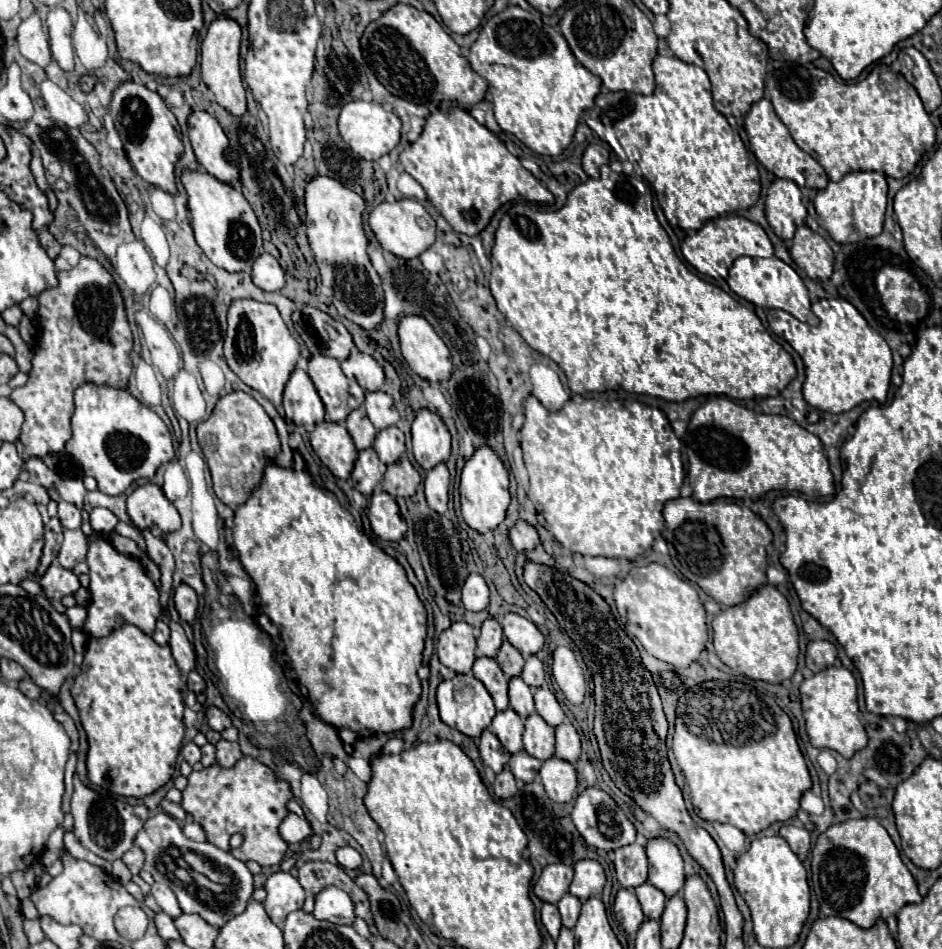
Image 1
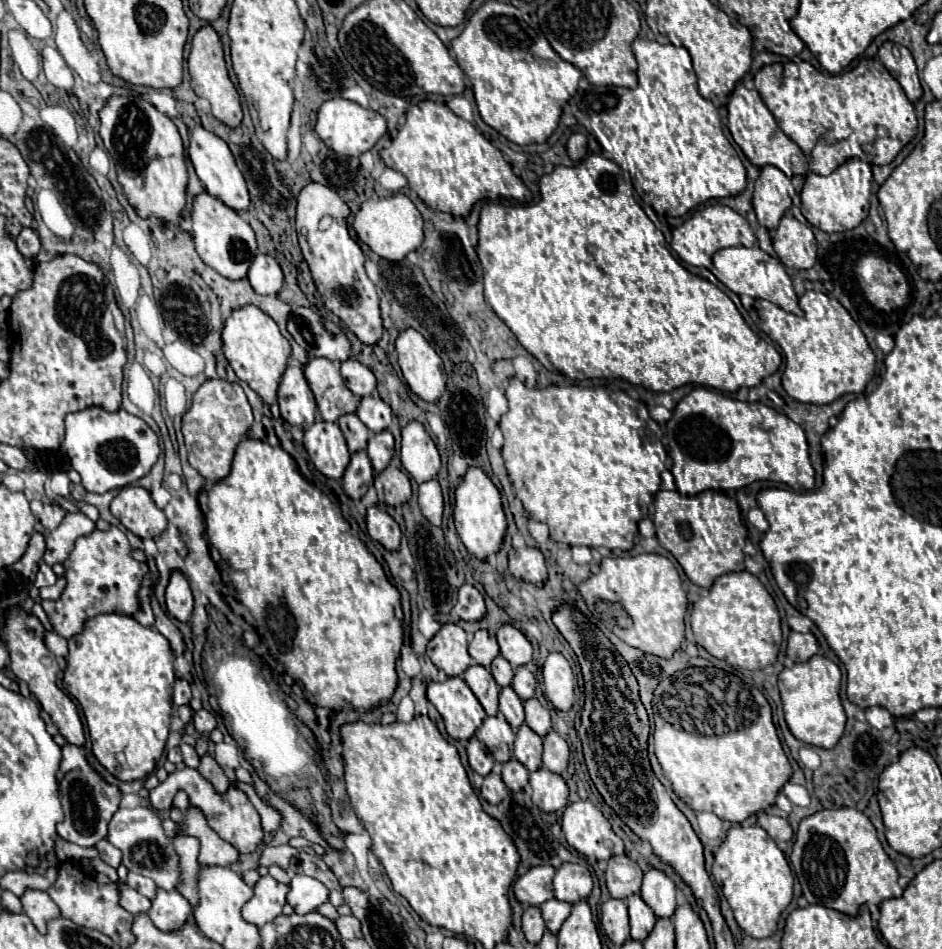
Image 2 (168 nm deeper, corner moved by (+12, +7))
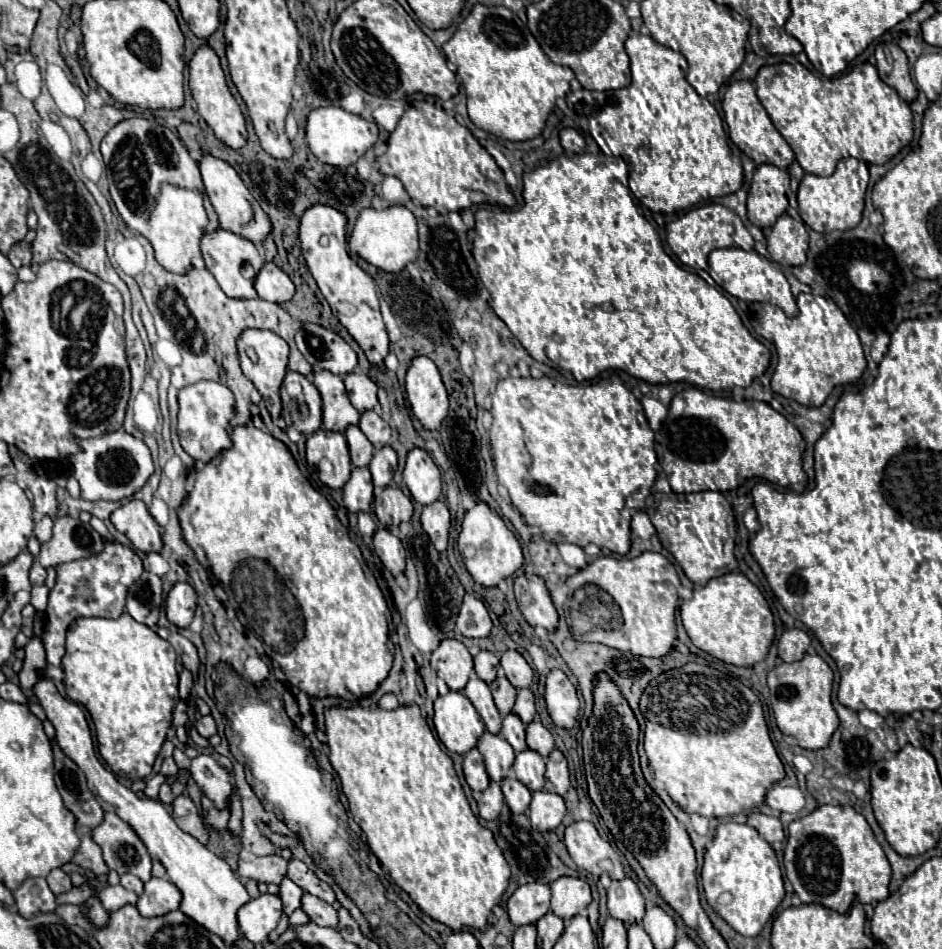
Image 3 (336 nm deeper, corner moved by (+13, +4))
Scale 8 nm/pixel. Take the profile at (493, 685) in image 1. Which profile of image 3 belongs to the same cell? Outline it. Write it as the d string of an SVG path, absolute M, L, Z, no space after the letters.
M471 675L467 687L463 689L463 695L473 703L473 707L475 707L477 713L481 715L481 719L483 719L483 723L485 723L485 729L487 729L489 733L495 733L495 735L497 735L497 733L501 731L503 715L497 711L487 683L483 683L477 675Z

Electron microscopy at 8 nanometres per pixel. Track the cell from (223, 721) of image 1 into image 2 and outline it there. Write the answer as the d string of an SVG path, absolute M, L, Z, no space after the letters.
M204 708L194 712L192 722L194 722L194 728L196 728L198 734L210 734L216 728L216 718L208 710L204 710Z

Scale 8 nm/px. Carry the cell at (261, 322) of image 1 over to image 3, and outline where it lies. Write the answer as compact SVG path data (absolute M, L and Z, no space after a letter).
M247 329L237 341L239 347L239 361L243 373L253 381L257 391L263 395L263 401L267 405L267 411L271 413L273 421L281 417L281 397L279 397L279 387L281 381L287 373L287 357L289 357L289 345L275 333L271 331L261 331L261 329Z

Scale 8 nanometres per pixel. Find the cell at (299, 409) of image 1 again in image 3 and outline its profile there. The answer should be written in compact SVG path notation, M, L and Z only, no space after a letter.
M287 371L281 385L283 419L303 435L321 427L321 397L317 387L301 373Z

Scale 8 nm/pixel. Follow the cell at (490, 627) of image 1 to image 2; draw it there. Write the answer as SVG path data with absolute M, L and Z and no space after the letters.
M478 630L474 636L472 636L472 642L468 646L468 652L470 656L482 664L482 666L490 666L490 662L498 656L498 642L496 642L496 636L490 634L488 630Z

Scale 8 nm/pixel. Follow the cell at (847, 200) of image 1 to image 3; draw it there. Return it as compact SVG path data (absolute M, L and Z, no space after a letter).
M855 157L841 159L831 177L819 177L819 175L807 173L801 179L799 191L797 191L797 203L799 203L801 219L817 233L831 233L835 229L837 231L853 229L861 221L867 181L869 181L867 163L859 161Z

